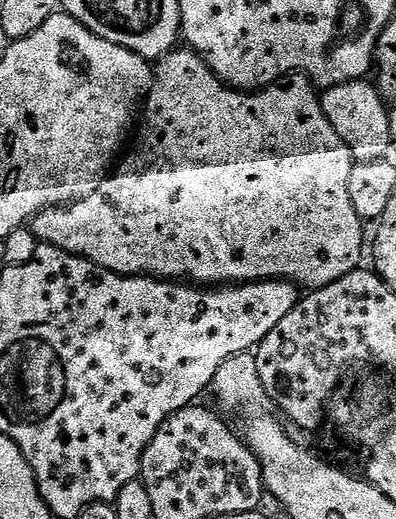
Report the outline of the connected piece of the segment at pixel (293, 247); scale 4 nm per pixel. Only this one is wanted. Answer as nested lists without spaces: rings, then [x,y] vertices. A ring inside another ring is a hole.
[[[178,47],[156,62],[153,83],[143,101],[143,113],[144,109],[145,118],[141,121],[137,142],[129,154],[124,154],[125,162],[116,166],[117,173],[116,169],[110,172],[101,186],[82,201],[45,209],[32,218],[31,228],[38,242],[54,245],[76,257],[86,257],[109,273],[124,277],[155,277],[162,281],[192,283],[198,287],[220,287],[247,281],[292,281],[294,285],[306,285],[304,288],[312,291],[322,289],[327,283],[335,283],[335,279],[343,279],[343,275],[362,264],[361,252],[367,249],[366,226],[355,207],[351,207],[351,194],[347,188],[355,162],[335,127],[331,127],[327,115],[323,115],[318,90],[308,77],[290,73],[274,85],[266,85],[256,91],[230,89],[210,71],[201,56],[188,47]]]

